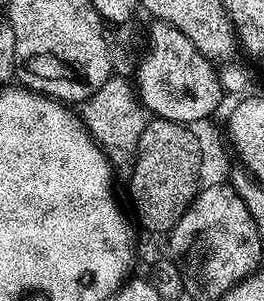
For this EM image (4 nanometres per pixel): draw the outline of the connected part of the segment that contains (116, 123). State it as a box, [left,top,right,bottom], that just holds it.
[81,75,149,171]

